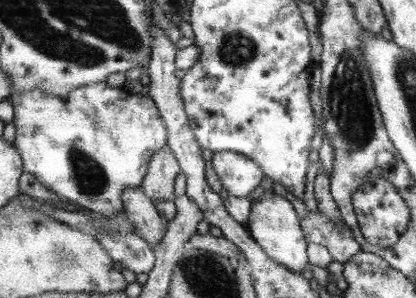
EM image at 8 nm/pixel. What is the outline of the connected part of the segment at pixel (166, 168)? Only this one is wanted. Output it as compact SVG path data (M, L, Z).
M166 145L165 149L155 153L150 160L145 181L141 185L142 191L156 205L159 201L173 201L175 195L175 181L181 167L173 154L173 151Z

